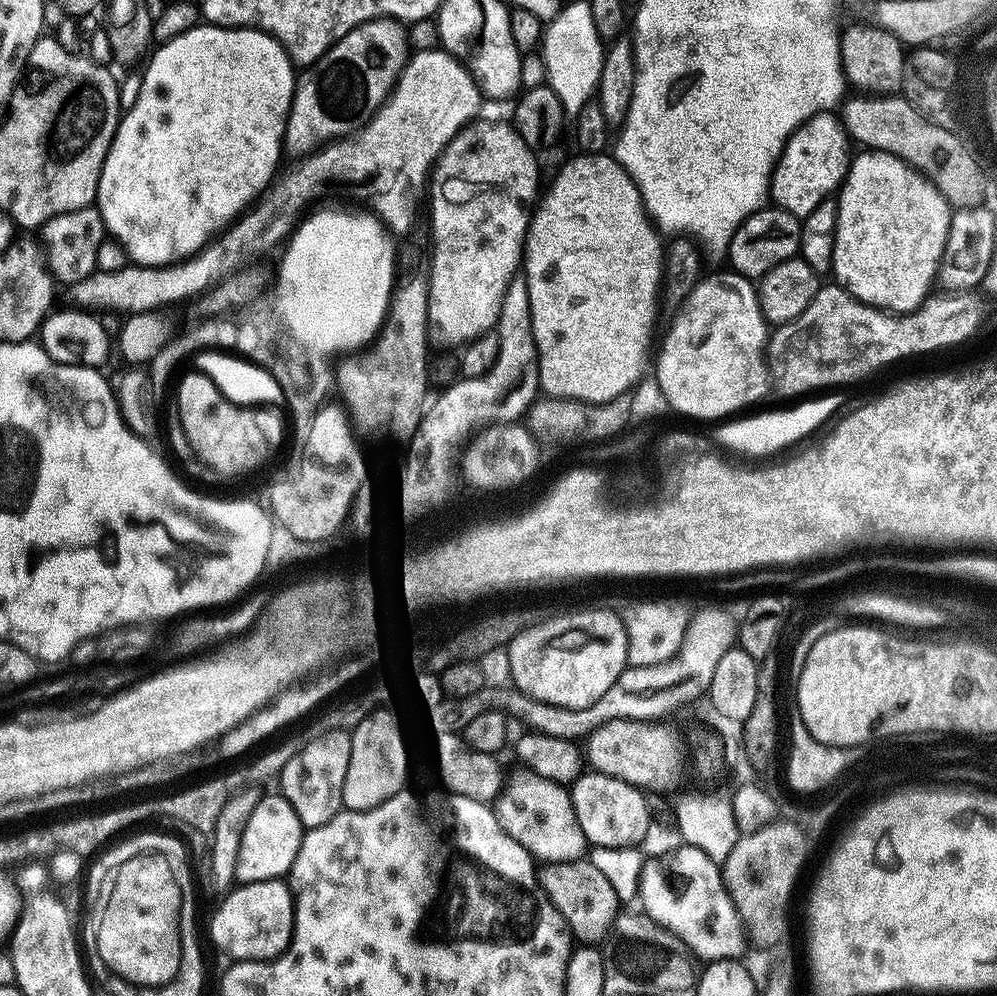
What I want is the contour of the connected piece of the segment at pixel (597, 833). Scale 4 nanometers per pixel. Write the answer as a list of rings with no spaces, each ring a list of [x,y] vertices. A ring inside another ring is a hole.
[[[592,770],[576,777],[570,791],[578,822],[593,845],[602,848],[635,848],[652,828],[652,812],[641,789],[613,776]]]

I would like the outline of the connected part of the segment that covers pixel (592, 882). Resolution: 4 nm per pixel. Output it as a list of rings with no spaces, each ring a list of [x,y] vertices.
[[[587,859],[572,860],[569,864],[549,863],[548,880],[546,876],[546,891],[563,913],[569,927],[581,941],[596,942],[607,932],[613,931],[616,919],[621,915],[622,899],[611,884],[609,878],[602,874],[598,866]]]

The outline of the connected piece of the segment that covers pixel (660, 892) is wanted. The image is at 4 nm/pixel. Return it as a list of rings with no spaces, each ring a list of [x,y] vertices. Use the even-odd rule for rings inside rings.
[[[679,846],[661,860],[650,859],[643,865],[638,900],[652,920],[667,928],[681,945],[697,952],[704,962],[740,958],[746,944],[746,929],[740,921],[728,887],[724,885],[722,868],[702,850]]]

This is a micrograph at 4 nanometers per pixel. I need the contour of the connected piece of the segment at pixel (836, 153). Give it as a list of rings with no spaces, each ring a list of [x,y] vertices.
[[[821,110],[794,129],[779,154],[770,177],[770,200],[777,208],[805,217],[843,185],[850,167],[849,137],[831,111]]]

